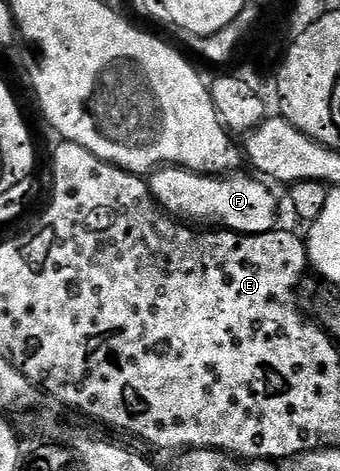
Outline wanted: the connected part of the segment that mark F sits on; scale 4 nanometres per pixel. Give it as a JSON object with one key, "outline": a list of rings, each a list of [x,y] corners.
{"outline":[[[168,166],[150,173],[149,183],[151,195],[172,218],[194,222],[199,226],[214,226],[228,232],[242,232],[248,236],[272,231],[276,227],[275,219],[279,216],[279,204],[274,194],[262,184],[262,179],[243,175],[204,174],[190,172],[188,168]]]}

